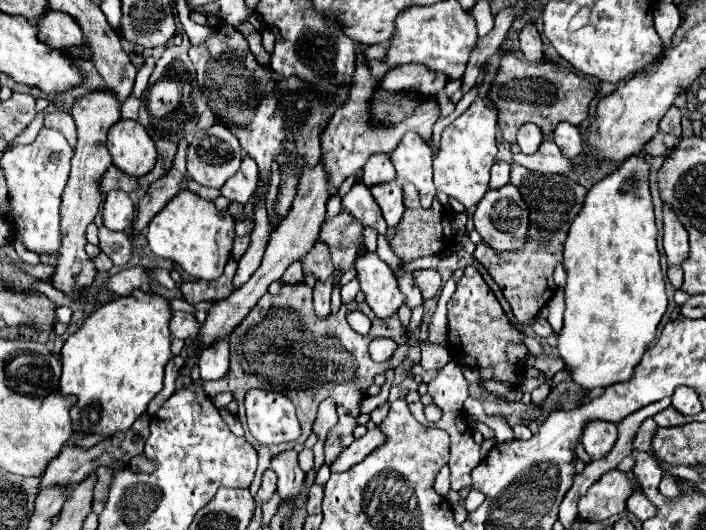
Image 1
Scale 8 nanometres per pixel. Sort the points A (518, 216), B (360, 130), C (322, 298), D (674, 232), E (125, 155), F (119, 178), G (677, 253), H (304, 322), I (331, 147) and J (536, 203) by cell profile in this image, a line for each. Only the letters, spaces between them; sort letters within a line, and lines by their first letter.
A
B I
C
D G
E
F
H
J

